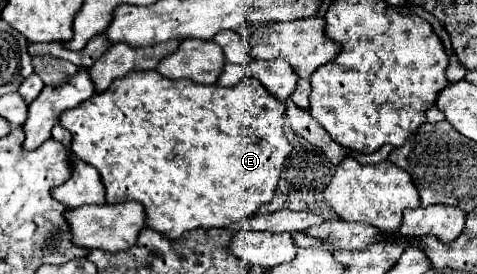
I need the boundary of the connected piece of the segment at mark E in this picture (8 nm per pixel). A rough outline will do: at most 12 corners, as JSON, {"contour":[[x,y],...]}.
{"contour":[[114,80],[60,116],[110,204],[168,238],[272,200],[286,106]]}

